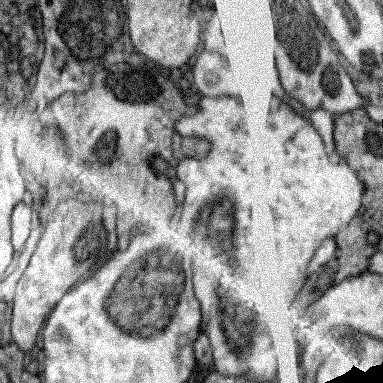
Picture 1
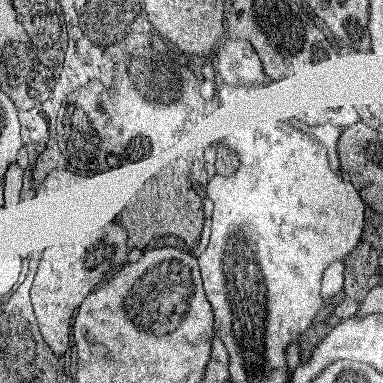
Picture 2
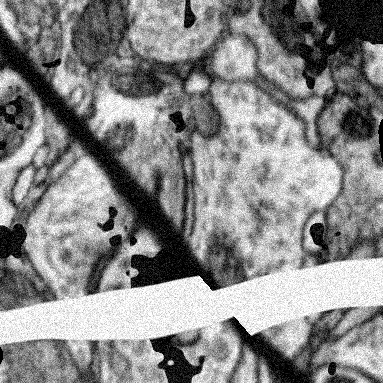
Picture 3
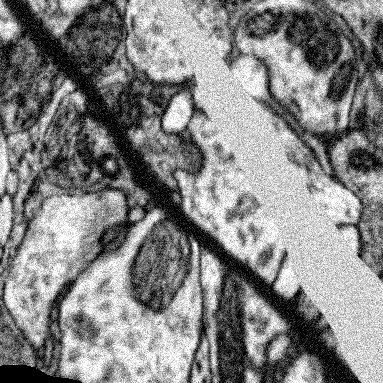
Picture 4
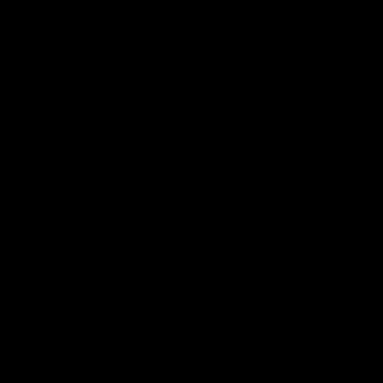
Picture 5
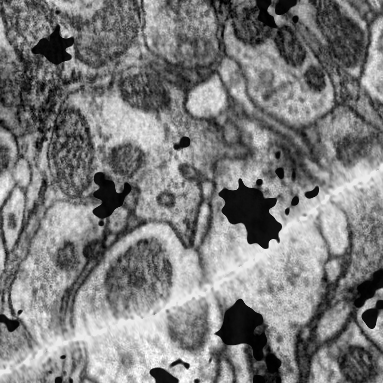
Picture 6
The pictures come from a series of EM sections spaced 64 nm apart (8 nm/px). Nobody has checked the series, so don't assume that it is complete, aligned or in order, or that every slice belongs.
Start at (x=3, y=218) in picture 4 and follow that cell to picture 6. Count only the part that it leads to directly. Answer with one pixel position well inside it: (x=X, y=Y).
(x=13, y=212)

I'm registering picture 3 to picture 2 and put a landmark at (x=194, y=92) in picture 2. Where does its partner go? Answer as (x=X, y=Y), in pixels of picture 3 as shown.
(x=179, y=87)

